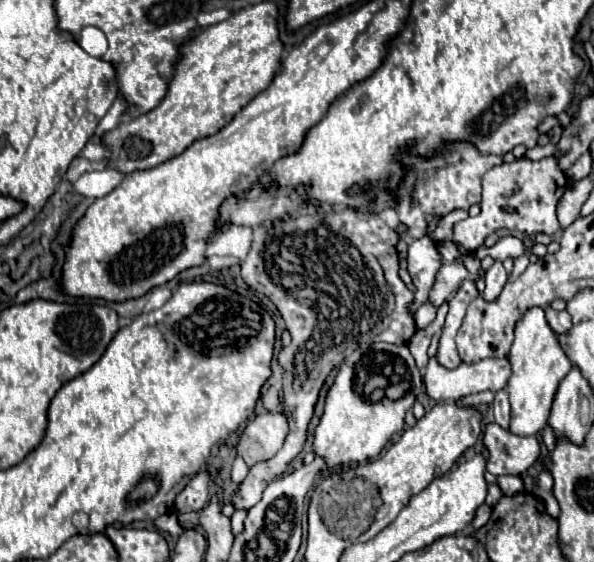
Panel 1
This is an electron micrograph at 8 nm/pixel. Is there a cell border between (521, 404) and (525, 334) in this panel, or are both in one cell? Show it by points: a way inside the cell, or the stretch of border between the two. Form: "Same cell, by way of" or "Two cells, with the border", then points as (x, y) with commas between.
Same cell, by way of (528, 377)

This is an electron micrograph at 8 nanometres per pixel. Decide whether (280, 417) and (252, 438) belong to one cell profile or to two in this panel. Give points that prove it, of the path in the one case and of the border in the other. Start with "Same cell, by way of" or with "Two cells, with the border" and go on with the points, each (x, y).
Same cell, by way of (263, 422)

